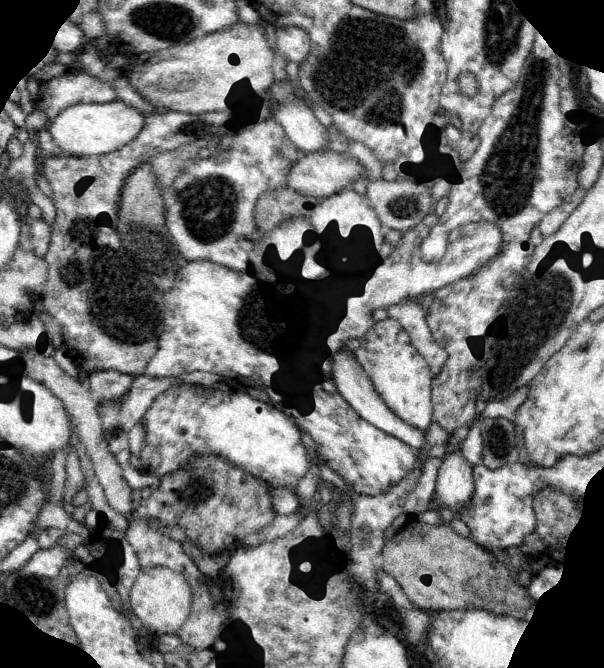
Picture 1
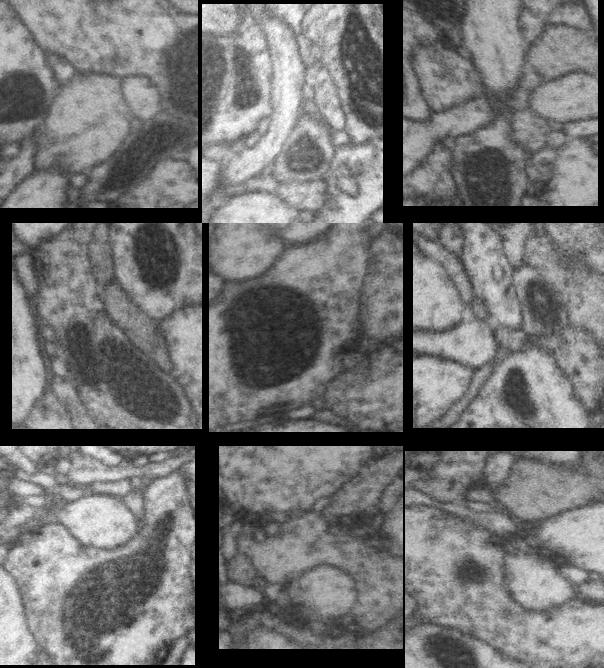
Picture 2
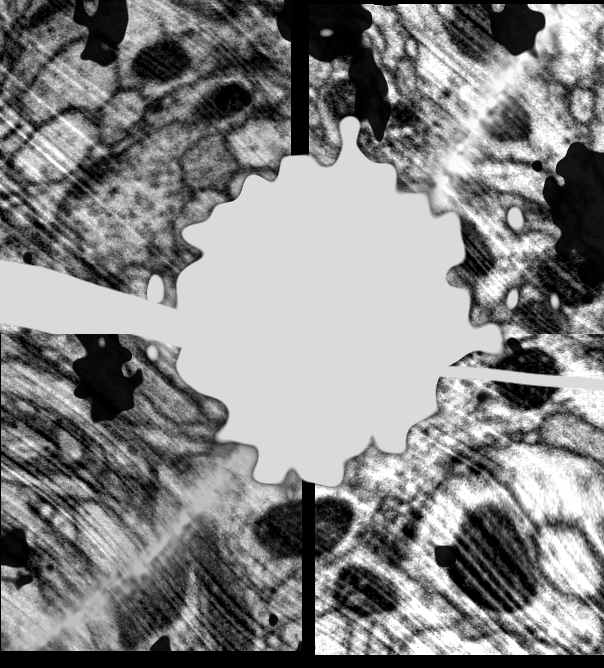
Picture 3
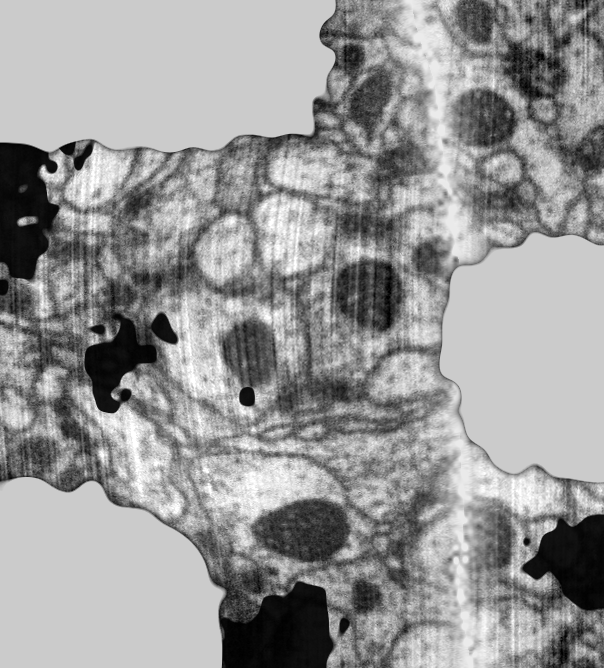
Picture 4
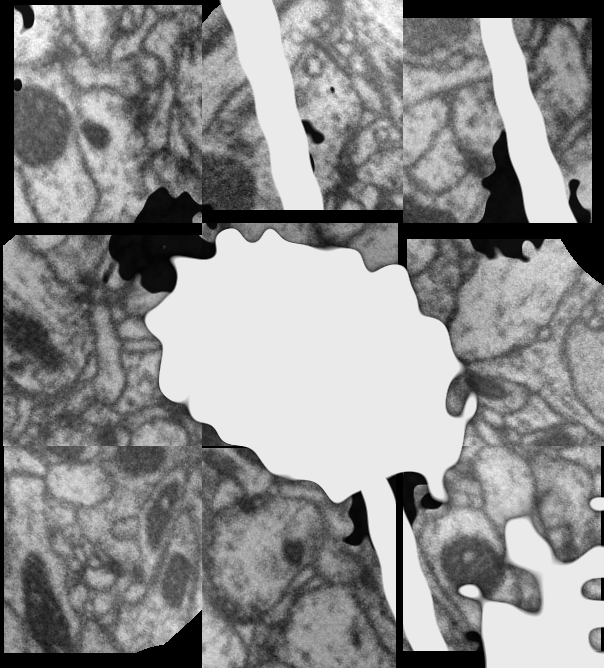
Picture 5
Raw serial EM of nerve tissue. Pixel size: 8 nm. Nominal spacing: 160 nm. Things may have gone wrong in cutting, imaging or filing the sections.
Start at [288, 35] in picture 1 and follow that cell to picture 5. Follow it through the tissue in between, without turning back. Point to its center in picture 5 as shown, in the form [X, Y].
[128, 328]

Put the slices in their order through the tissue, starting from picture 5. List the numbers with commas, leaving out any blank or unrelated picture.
5, 4, 3, 2, 1

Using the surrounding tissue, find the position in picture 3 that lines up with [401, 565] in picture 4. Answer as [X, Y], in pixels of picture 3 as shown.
[411, 553]

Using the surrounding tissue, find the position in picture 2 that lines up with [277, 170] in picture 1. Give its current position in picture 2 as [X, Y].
[177, 197]

